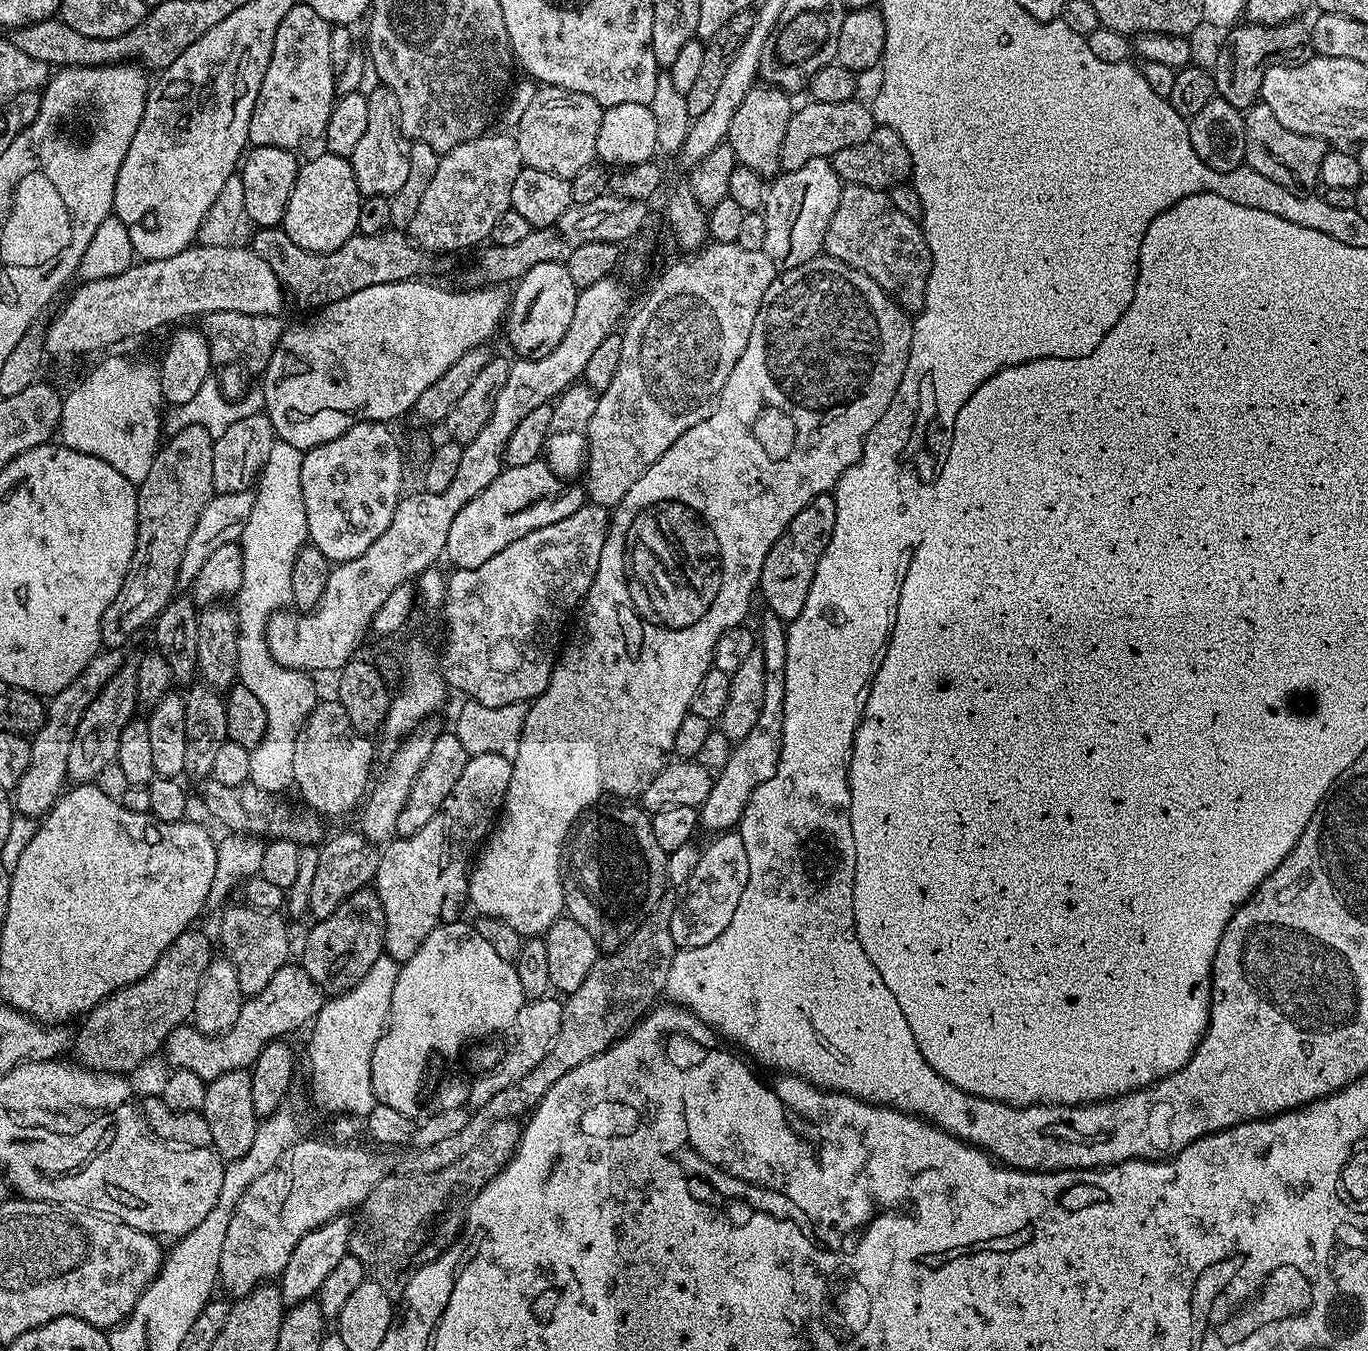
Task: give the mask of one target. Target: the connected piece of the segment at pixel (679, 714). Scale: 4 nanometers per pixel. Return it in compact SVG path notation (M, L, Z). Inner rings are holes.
M827 254L815 256L810 262L802 262L802 266L783 269L776 280L770 282L770 290L762 294L762 306L758 306L758 318L754 318L750 342L746 342L742 358L738 358L734 370L730 370L730 378L726 378L726 386L722 386L722 394L716 400L716 409L710 418L698 422L698 426L690 426L690 430L686 430L686 434L682 434L682 438L678 438L678 442L674 442L674 446L670 446L670 450L666 450L666 454L662 454L662 458L658 458L658 462L654 462L654 466L650 466L646 474L642 474L642 478L630 486L630 490L626 490L626 498L622 498L622 502L611 513L608 537L598 562L598 574L594 574L594 582L578 609L576 629L569 640L567 637L556 665L552 667L546 690L528 704L518 754L511 761L510 786L506 790L504 806L468 873L467 903L473 904L480 916L498 918L506 922L506 926L514 926L514 930L518 930L524 938L543 937L548 927L560 919L565 911L560 877L562 857L576 821L589 808L599 805L607 792L620 796L616 798L639 797L664 769L674 746L674 734L678 734L682 718L690 715L694 694L698 694L702 678L706 678L712 667L712 655L718 638L722 638L726 630L739 628L747 621L744 619L748 616L752 595L757 595L766 554L770 554L774 542L778 542L788 523L814 497L823 492L831 493L842 474L846 474L850 466L860 463L864 443L870 430L874 430L874 422L886 414L886 406L890 406L890 398L894 398L898 382L902 382L902 374L906 374L912 325L909 313L888 296L882 286L874 282L874 278Z

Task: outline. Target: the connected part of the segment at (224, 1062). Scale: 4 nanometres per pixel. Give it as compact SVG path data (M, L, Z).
M299 963L283 964L278 974L270 978L262 994L249 996L243 1001L241 1013L232 1028L220 1035L200 1033L193 1026L175 1028L162 1049L163 1055L168 1055L173 1069L190 1070L206 1082L230 1074L230 1070L251 1069L258 1054L262 1054L271 1040L287 1037L287 1032L296 1032L299 1028L307 1029L322 1010L325 999L324 991Z

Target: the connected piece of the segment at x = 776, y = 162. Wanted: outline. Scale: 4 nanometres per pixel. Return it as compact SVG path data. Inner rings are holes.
M763 82L757 83L742 98L742 106L734 113L730 122L726 143L732 147L739 163L750 166L759 176L772 178L781 171L780 151L782 138L786 138L786 126L794 111L793 97L779 86Z

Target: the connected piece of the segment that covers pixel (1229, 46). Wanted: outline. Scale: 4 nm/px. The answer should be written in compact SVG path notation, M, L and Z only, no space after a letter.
M1303 19L1285 24L1254 24L1240 22L1227 33L1228 41L1216 56L1216 68L1211 69L1216 83L1216 96L1230 106L1247 110L1260 100L1260 87L1266 70L1276 65L1291 65L1313 55L1312 34Z

